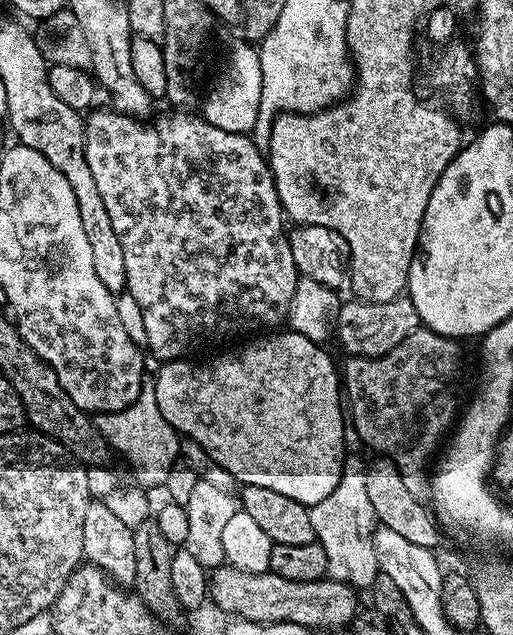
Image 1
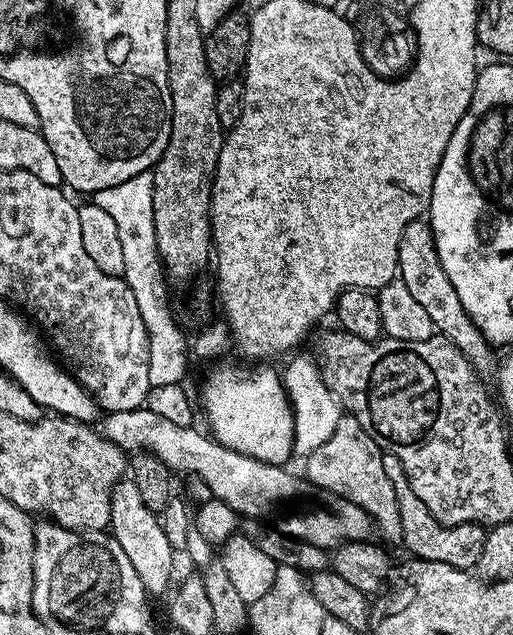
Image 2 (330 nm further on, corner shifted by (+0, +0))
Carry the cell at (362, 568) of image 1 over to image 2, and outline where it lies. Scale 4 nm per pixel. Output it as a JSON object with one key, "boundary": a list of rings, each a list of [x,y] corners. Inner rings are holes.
{"boundary":[[[344,414],[341,415],[334,434],[330,434],[330,438],[326,438],[326,442],[318,446],[318,450],[307,453],[306,478],[319,488],[354,502],[354,506],[362,506],[362,510],[366,510],[366,514],[372,519],[378,536],[380,532],[379,539],[385,545],[400,546],[403,545],[404,539],[402,522],[398,519],[398,498],[394,498],[394,486],[390,486],[390,477],[382,467],[383,457],[384,453],[380,451],[374,438],[370,438],[366,430],[362,430],[358,418]]]}

